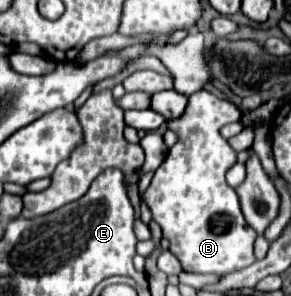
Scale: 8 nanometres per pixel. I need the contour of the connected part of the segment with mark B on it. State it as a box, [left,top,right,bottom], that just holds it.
[144,90,256,276]

